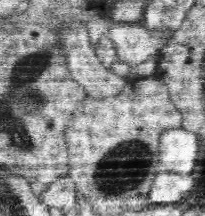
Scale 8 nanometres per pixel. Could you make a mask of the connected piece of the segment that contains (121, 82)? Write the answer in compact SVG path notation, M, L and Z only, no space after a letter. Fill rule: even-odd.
M72 22L69 28L60 28L57 31L59 43L61 43L65 51L70 77L76 83L79 83L90 97L112 97L114 94L120 93L128 82L144 78L141 76L132 76L130 73L125 77L121 77L114 74L111 70L106 70L101 64L96 51L90 45L88 33L86 24L82 24L82 22Z

